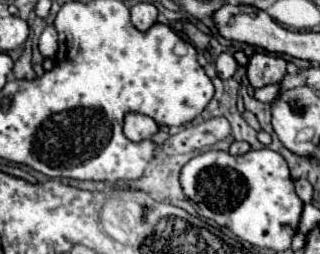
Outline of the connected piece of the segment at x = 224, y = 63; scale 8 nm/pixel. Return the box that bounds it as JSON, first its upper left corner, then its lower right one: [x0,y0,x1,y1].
[216,53,238,79]

